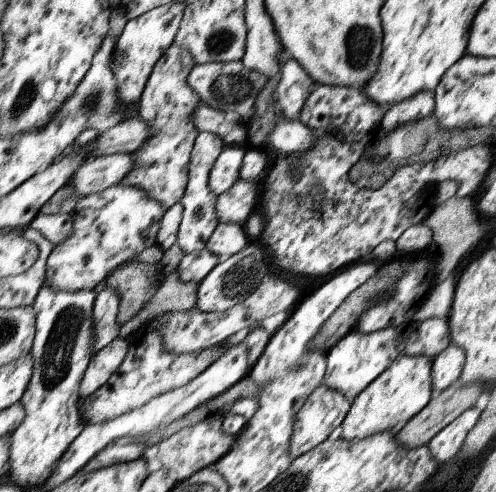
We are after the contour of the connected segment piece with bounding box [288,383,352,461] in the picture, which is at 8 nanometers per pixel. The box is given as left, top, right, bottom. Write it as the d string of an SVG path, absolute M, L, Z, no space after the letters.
M322 383L318 388L315 388L296 413L291 439L289 440L288 456L291 460L293 461L301 454L324 442L332 434L332 431L342 424L350 410L351 403L347 396L329 387L326 383Z

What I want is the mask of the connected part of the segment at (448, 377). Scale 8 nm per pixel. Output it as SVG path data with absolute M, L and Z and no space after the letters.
M450 343L434 360L431 368L431 396L438 396L445 388L460 380L465 365L465 350Z

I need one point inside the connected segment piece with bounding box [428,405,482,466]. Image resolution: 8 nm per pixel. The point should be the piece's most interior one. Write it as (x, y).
(445, 446)

